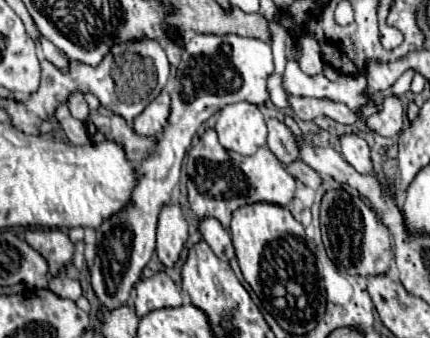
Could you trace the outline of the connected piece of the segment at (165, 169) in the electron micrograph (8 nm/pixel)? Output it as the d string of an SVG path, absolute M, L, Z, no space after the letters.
M198 33L184 43L176 71L176 87L172 91L170 121L156 143L154 155L138 167L142 177L132 193L132 203L128 209L104 221L96 231L96 261L90 273L92 289L104 309L118 309L118 305L124 305L134 285L142 279L142 269L148 265L156 247L158 213L162 211L162 205L170 201L172 189L178 185L182 159L188 153L202 121L210 119L230 103L248 101L252 105L264 105L270 101L266 79L272 73L272 49L260 39Z

